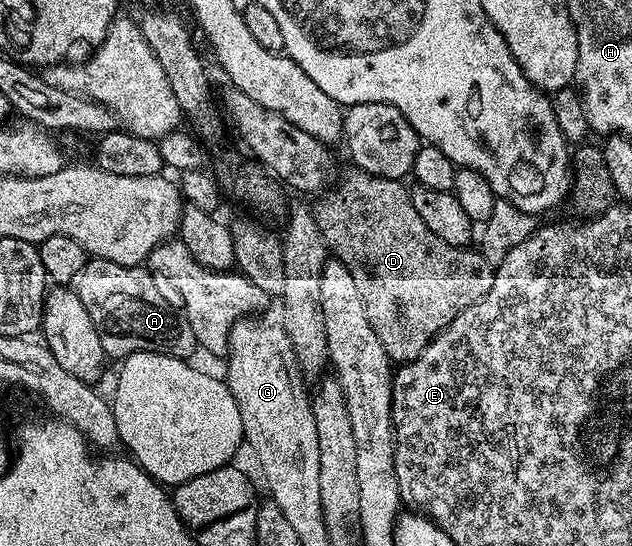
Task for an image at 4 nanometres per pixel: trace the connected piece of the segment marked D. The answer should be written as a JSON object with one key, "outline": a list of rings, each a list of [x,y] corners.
{"outline":[[[353,172],[354,174],[346,174],[342,178],[342,183],[331,185],[329,189],[321,195],[322,198],[318,202],[318,206],[313,207],[314,217],[318,220],[318,230],[322,233],[322,240],[327,251],[330,250],[335,259],[343,262],[344,265],[352,272],[352,280],[356,280],[356,288],[360,292],[360,296],[366,305],[368,312],[368,320],[373,324],[376,336],[384,344],[386,355],[389,356],[391,363],[405,364],[414,358],[422,355],[422,347],[430,345],[435,334],[439,334],[443,328],[456,316],[460,316],[460,312],[464,312],[464,308],[468,308],[472,304],[476,304],[486,295],[492,288],[494,283],[495,267],[485,262],[485,258],[481,252],[474,248],[463,248],[461,246],[453,246],[445,242],[440,236],[436,236],[436,232],[432,232],[432,228],[428,228],[428,224],[424,224],[424,220],[420,220],[420,212],[416,212],[416,208],[410,199],[411,191],[402,187],[403,183],[397,178],[381,178],[375,174],[363,174],[361,172]]]}

